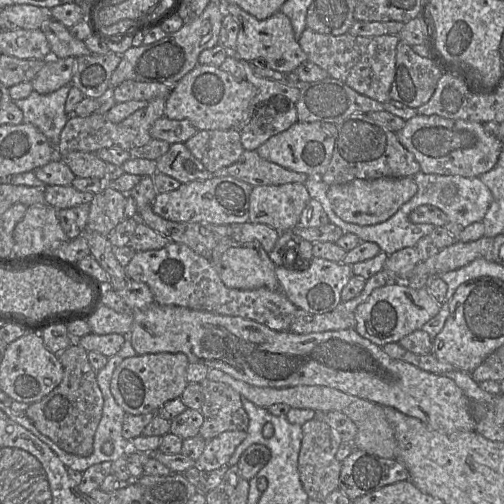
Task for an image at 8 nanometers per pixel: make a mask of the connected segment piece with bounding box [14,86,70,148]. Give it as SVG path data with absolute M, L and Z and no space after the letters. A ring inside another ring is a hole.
M62 86L49 94L32 91L27 98L14 101L22 111L23 122L37 127L55 148L70 116L65 112L69 90L70 86Z

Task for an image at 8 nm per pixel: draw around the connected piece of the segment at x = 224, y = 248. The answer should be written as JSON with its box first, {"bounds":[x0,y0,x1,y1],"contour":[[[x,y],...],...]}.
{"bounds":[210,239,280,290],"contour":[[[223,239],[213,249],[210,263],[214,266],[222,282],[232,289],[256,289],[266,287],[271,290],[280,290],[276,277],[276,265],[259,242],[236,242],[232,239]]]}

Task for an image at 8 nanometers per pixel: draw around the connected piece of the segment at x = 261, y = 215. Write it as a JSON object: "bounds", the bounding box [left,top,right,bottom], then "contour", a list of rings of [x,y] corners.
{"bounds":[249,183,310,232],"contour":[[[303,183],[255,186],[249,198],[249,222],[266,224],[279,232],[291,231],[299,225],[300,216],[310,199]]]}

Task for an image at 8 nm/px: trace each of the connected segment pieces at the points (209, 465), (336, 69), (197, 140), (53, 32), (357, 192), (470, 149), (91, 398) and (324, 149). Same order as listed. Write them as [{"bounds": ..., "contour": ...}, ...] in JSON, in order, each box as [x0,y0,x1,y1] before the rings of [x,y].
[{"bounds":[194,431,246,471],"contour":[[[226,431],[208,440],[194,466],[199,470],[212,471],[228,464],[236,447],[245,437],[246,431]]]},{"bounds":[299,27,399,103],"contour":[[[307,27],[299,38],[299,44],[307,60],[326,70],[330,77],[340,80],[358,93],[381,103],[390,99],[394,78],[396,47],[399,35],[359,36],[345,33],[330,35]]]},{"bounds":[185,129,244,174],"contour":[[[237,129],[199,130],[185,145],[211,174],[236,163],[244,152]]]},{"bounds":[40,19,91,58],"contour":[[[51,19],[44,22],[40,30],[46,36],[50,45],[52,58],[67,58],[91,55],[84,41],[71,35],[69,29],[57,20]]]},{"bounds":[327,176,418,225],"contour":[[[413,176],[402,178],[354,179],[345,184],[328,186],[327,197],[335,214],[357,225],[374,225],[386,221],[410,200],[418,187]]]},{"bounds":[396,115,503,177],"contour":[[[416,115],[396,132],[398,141],[411,152],[425,174],[479,177],[497,163],[503,141],[488,134],[482,123],[438,115]]]},{"bounds":[25,342,103,457],"contour":[[[72,342],[57,355],[63,368],[61,382],[43,399],[30,404],[25,415],[41,434],[63,451],[88,457],[94,449],[94,435],[103,410],[103,396],[97,383],[97,372],[88,361],[88,352],[77,342]]]},{"bounds":[256,121,337,176],"contour":[[[297,121],[287,130],[270,137],[256,151],[265,160],[286,169],[308,176],[321,176],[331,161],[336,139],[337,126],[334,123]]]}]

